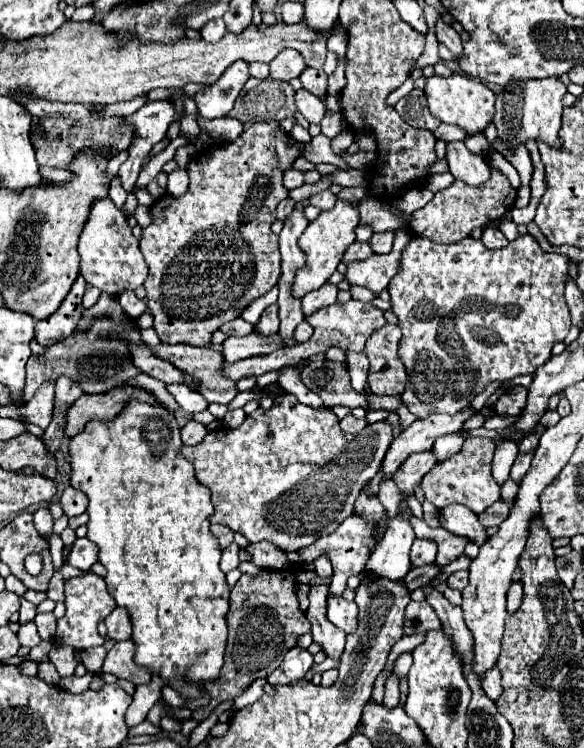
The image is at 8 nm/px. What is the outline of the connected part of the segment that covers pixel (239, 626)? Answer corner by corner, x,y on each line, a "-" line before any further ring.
290,563
286,569
262,569
258,575
242,575
238,583
232,587
230,595
230,611
228,611
228,645
224,653
222,675
212,687
208,687
208,695
212,697
208,707
194,711
194,719
200,723
208,719
208,715
226,699
234,699
244,689
260,677
268,677
278,669
284,655
296,647
298,639
310,633
312,625
308,623
306,613
298,605
296,587
298,573
304,571
302,563

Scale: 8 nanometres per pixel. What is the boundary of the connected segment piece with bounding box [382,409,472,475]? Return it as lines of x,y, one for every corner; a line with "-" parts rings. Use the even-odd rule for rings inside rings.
464,409
458,415
428,415
426,419
416,419
408,429
402,431
402,435
398,435
392,441
392,445
384,457
384,463
382,463
384,473
392,475
396,471
396,467
400,467
400,463
404,463
404,459
408,455
428,451
436,437
460,431
462,423
470,415
472,415
472,411

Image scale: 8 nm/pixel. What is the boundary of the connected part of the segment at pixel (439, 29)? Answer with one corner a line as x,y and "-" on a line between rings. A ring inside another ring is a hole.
440,21
436,25
436,35
438,35
438,41
442,41
454,53
454,57
460,57
462,55
462,51
464,51
462,39
458,37
458,33
450,25
446,25
444,21

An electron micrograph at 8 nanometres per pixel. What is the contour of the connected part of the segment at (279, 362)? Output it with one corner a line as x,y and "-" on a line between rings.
348,301
344,305
340,303
334,303
330,307
324,307
316,313
312,313
308,317
308,321
312,321
312,327
314,327
314,335
310,337
310,341
306,343
298,343
296,347
290,347
290,349
278,349
274,353
268,353
268,355
256,355
256,357
250,357
250,359
244,359
244,361
238,361
238,363
224,363
222,365
222,375
228,377
228,379
242,379
242,377
258,377
266,371
276,371
278,367
286,367
288,363
298,363
302,359
308,359
316,353
324,353
330,345
336,345
344,351
356,351
360,353
364,349
364,341
368,339
368,335
372,335
372,331
384,327
384,315
380,309
376,309
374,305
370,303
362,303
362,301

